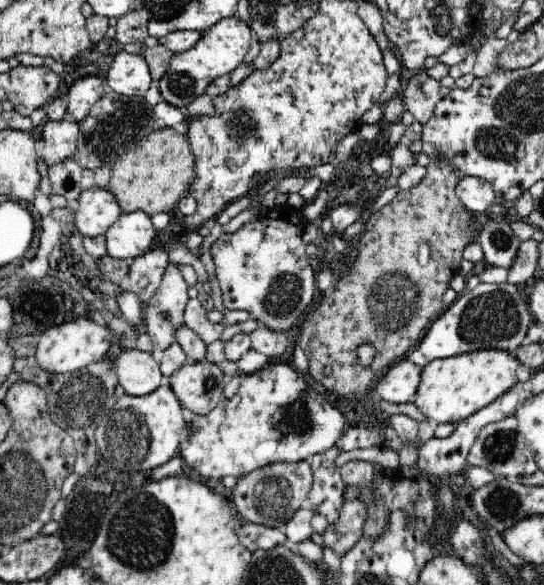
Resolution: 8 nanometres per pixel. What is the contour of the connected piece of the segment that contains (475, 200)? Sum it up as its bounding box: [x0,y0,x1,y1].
[455,177,500,211]

